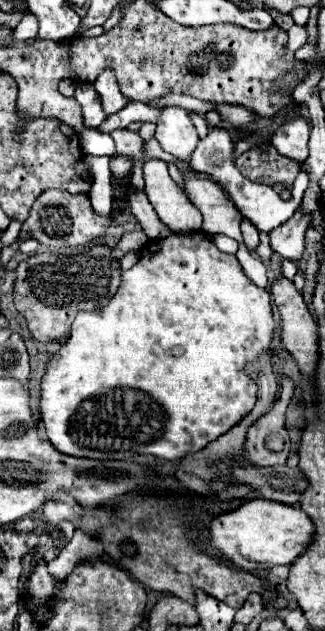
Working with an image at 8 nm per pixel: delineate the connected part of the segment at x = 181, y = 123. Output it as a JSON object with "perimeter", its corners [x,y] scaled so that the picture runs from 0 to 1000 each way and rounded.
{"perimeter":[[[545,168],[502,174],[483,193],[477,219],[508,241],[557,254],[575,254],[575,247],[600,238],[600,228],[612,225],[612,216],[588,193],[582,177]]]}

